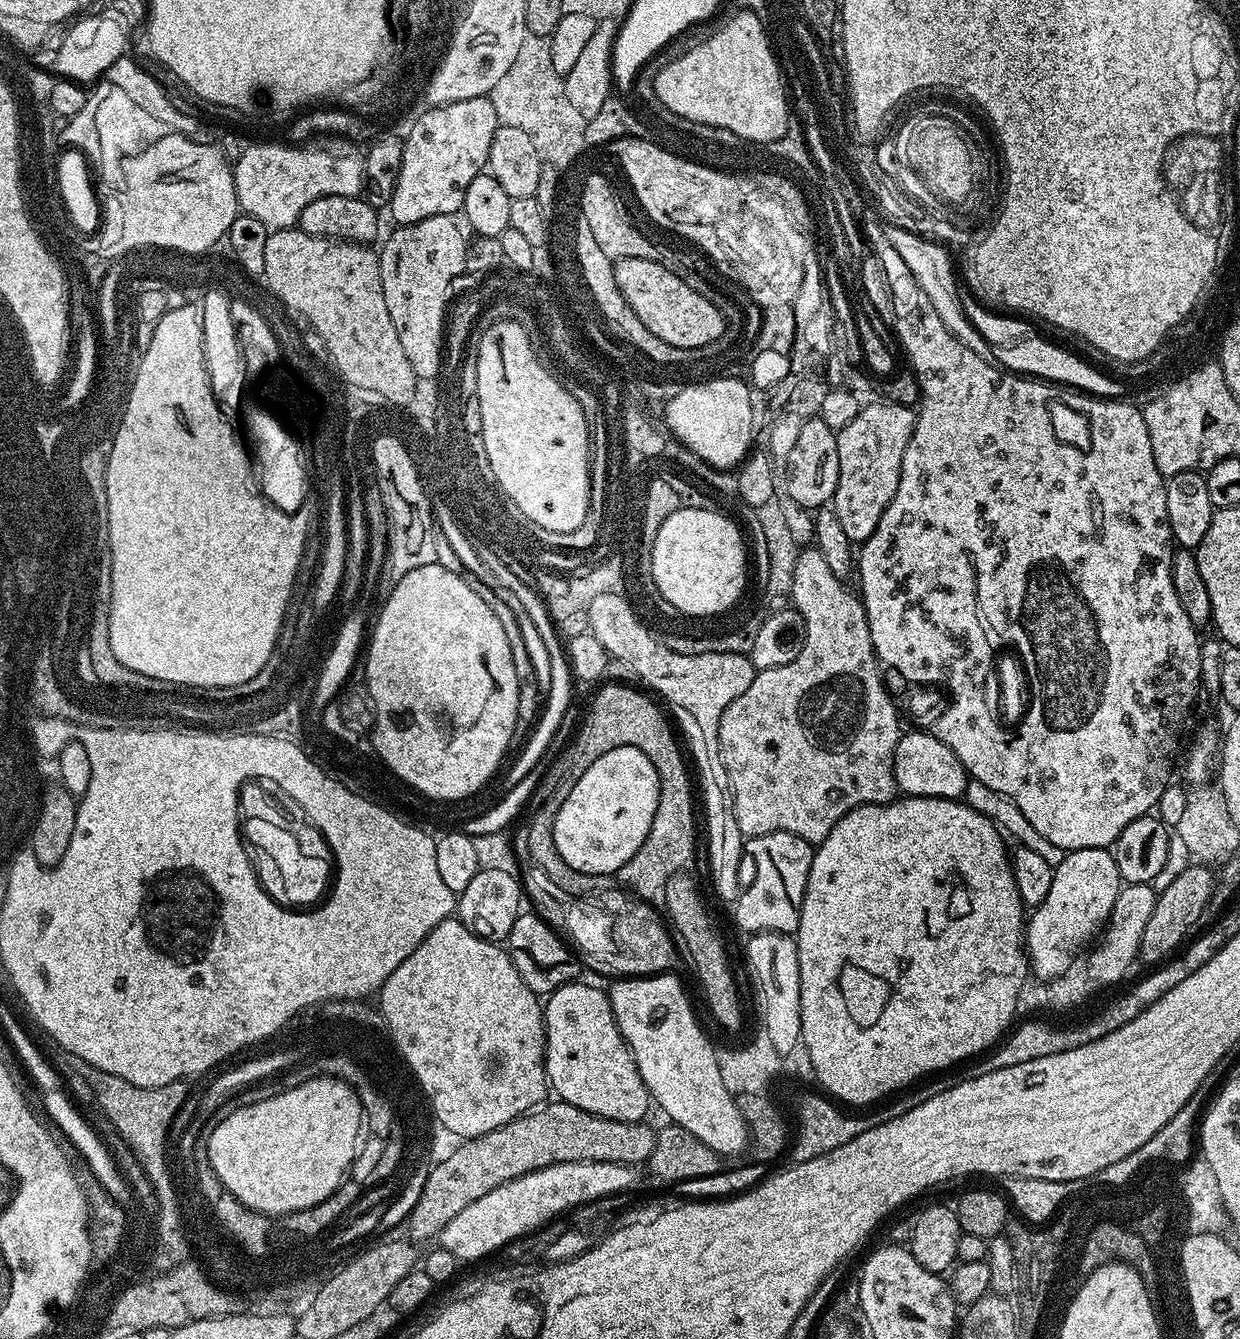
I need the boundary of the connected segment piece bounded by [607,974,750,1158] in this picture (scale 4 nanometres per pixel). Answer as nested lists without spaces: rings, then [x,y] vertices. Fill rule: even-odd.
[[[657,974],[639,978],[620,978],[613,988],[607,989],[608,1000],[612,1003],[614,1018],[622,1038],[632,1051],[634,1062],[638,1066],[638,1074],[642,1074],[642,1082],[648,1087],[649,1097],[669,1116],[671,1123],[678,1128],[685,1128],[694,1138],[706,1142],[721,1157],[728,1158],[744,1147],[749,1147],[750,1133],[748,1123],[742,1118],[740,1107],[731,1092],[726,1090],[722,1082],[722,1074],[718,1070],[717,1049],[712,1048],[706,1033],[700,1029],[696,1016],[692,1013],[692,1004],[680,985],[680,980],[673,974]]]

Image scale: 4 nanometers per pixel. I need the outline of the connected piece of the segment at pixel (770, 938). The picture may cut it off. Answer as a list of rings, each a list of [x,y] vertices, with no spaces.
[[[757,932],[749,935],[748,968],[752,971],[752,980],[756,983],[756,992],[760,995],[760,1020],[764,1023],[763,1035],[781,1054],[788,1054],[802,1044],[802,1006],[800,1005],[800,966],[796,941],[791,935],[782,932]]]

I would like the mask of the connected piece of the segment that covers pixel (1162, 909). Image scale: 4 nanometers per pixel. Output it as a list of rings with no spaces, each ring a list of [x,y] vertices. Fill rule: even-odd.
[[[1204,866],[1192,867],[1196,868],[1182,869],[1164,889],[1159,889],[1154,914],[1150,914],[1150,922],[1146,922],[1146,930],[1142,934],[1138,957],[1141,965],[1156,966],[1165,958],[1171,957],[1177,951],[1175,948],[1183,942],[1184,935],[1199,922],[1204,907],[1209,907],[1214,887],[1213,873],[1211,876]]]

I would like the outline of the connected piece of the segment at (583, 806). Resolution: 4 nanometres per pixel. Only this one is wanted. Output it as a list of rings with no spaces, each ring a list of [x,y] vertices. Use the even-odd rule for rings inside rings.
[[[622,746],[602,754],[578,778],[574,790],[570,790],[566,802],[562,802],[558,810],[558,818],[554,822],[554,846],[566,864],[572,866],[581,877],[611,877],[642,846],[650,830],[650,822],[654,822],[654,814],[660,807],[661,773],[656,770],[657,765],[646,758],[642,750],[634,746]]]

